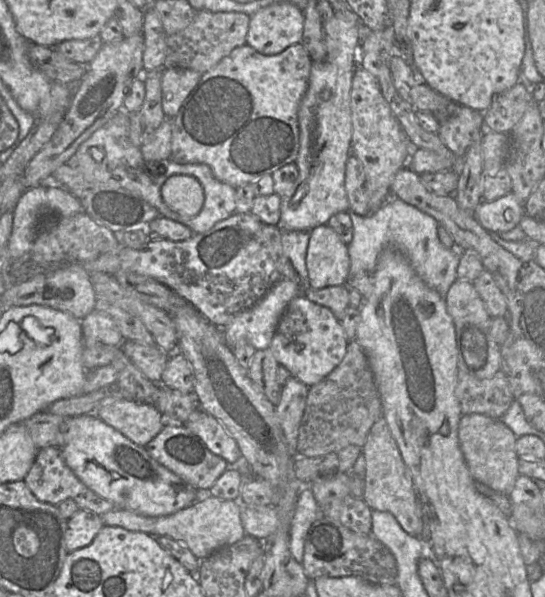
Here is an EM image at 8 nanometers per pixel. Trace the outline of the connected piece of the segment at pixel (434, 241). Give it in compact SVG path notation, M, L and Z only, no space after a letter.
M388 197L382 207L366 216L352 212L350 214L353 228L353 238L348 244L350 277L355 274L372 274L381 252L386 247L392 247L407 258L427 286L445 298L450 286L457 280L461 251L442 245L436 219L402 200L391 197Z

